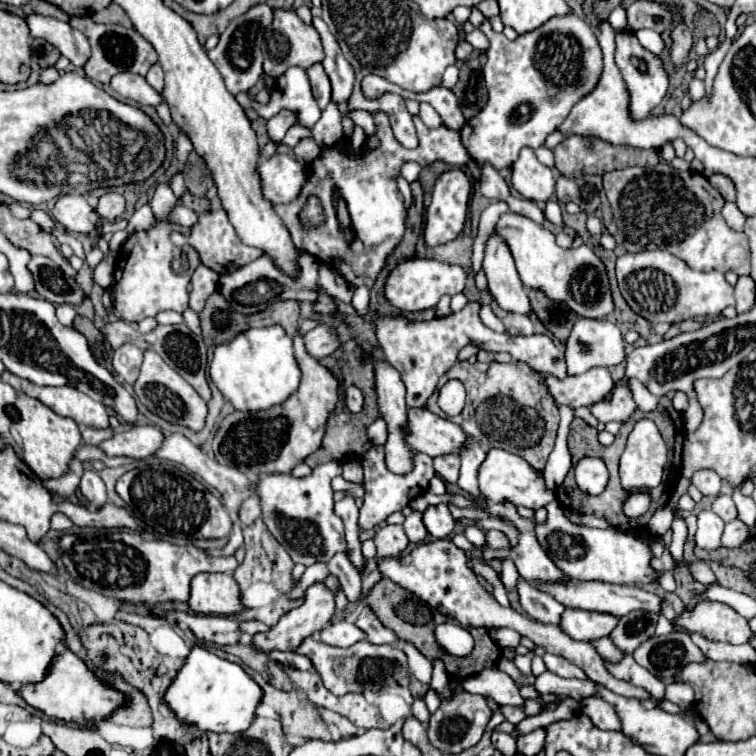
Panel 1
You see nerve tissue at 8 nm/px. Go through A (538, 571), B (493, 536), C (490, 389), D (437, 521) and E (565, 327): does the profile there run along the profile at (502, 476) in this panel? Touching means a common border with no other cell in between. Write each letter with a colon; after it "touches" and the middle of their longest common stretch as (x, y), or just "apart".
A: touches (503, 502)
B: apart
C: touches (517, 455)
D: apart
E: apart

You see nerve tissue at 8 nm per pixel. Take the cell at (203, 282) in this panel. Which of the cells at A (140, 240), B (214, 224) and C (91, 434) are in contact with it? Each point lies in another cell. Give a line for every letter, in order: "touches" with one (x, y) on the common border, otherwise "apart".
A: touches (189, 285)
B: touches (210, 268)
C: apart

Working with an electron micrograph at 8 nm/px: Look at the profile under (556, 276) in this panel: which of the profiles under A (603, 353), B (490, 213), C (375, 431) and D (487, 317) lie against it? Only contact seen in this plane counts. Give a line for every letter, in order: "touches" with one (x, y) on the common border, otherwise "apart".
A: touches (591, 318)
B: touches (497, 219)
C: apart
D: apart

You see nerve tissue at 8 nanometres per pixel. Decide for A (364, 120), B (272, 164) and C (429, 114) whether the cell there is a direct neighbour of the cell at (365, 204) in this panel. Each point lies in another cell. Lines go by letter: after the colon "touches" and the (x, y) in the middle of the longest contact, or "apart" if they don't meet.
A: touches (375, 124)
B: touches (300, 192)
C: touches (426, 125)

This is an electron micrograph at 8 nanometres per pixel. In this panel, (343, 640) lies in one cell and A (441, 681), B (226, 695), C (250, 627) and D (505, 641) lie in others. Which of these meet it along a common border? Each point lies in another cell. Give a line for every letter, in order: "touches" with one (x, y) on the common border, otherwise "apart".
A: apart
B: apart
C: apart
D: apart

